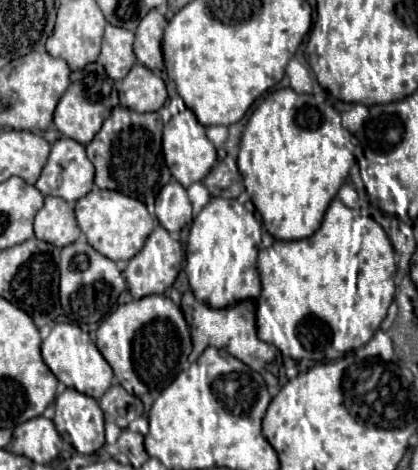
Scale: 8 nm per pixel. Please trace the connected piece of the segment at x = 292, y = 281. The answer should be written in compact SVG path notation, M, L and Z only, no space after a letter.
M339 198L329 204L323 224L313 236L291 242L275 240L273 246L259 250L257 268L263 284L263 292L257 299L257 335L263 342L277 346L282 356L293 360L309 358L325 362L339 358L341 353L357 350L373 336L375 330L379 330L395 294L395 250L387 234L373 218L347 208Z

